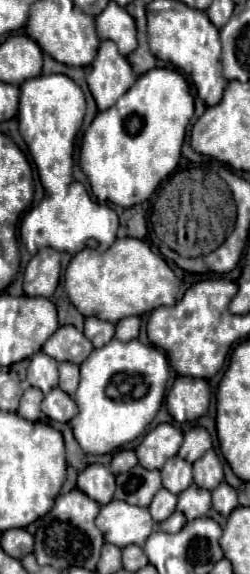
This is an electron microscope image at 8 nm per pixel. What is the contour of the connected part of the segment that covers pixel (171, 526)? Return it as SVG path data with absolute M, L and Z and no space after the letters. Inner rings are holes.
M175 510L167 520L163 520L163 522L159 522L157 524L157 528L159 530L163 530L163 532L179 532L181 528L183 528L183 524L185 524L187 520L183 518L183 514L179 514L179 510Z

